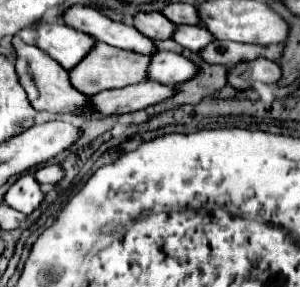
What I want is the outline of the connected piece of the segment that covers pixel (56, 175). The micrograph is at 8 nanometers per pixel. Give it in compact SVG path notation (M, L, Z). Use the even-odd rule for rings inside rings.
M45 165L35 171L35 177L41 185L57 185L65 177L65 169L61 165Z

